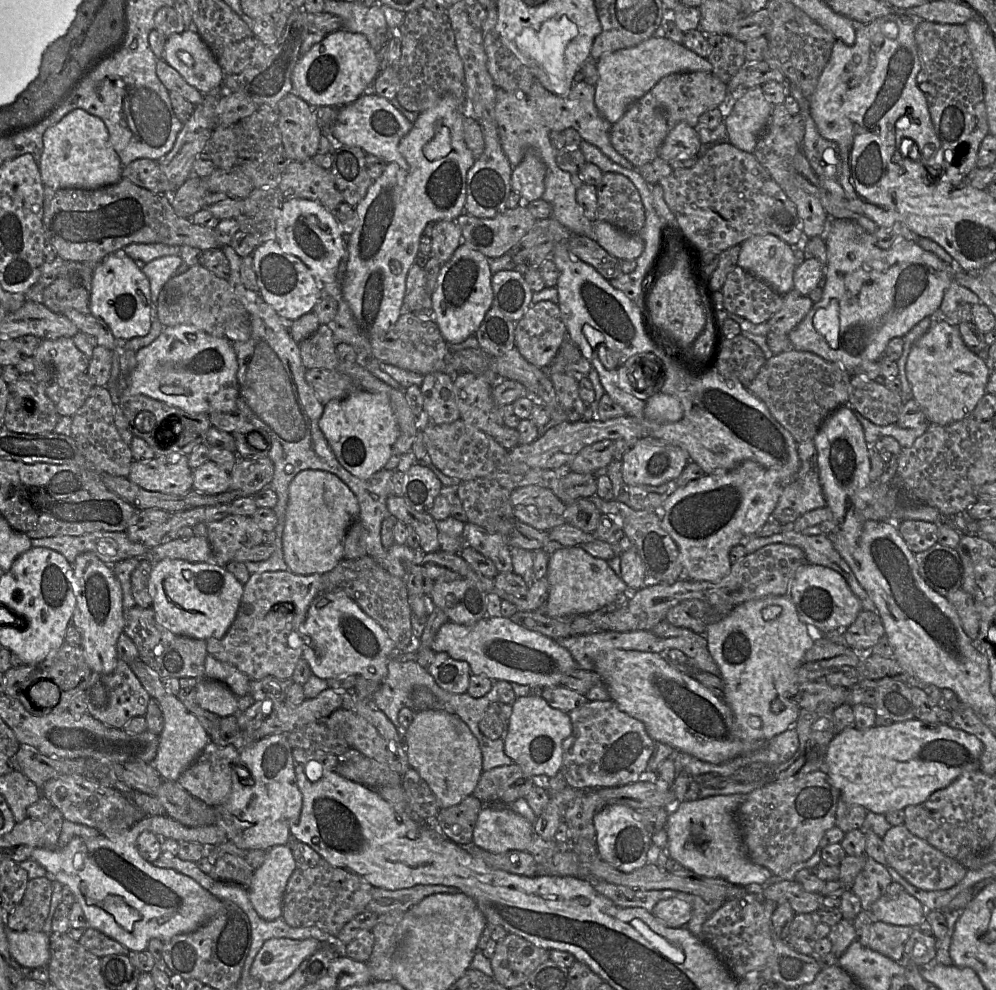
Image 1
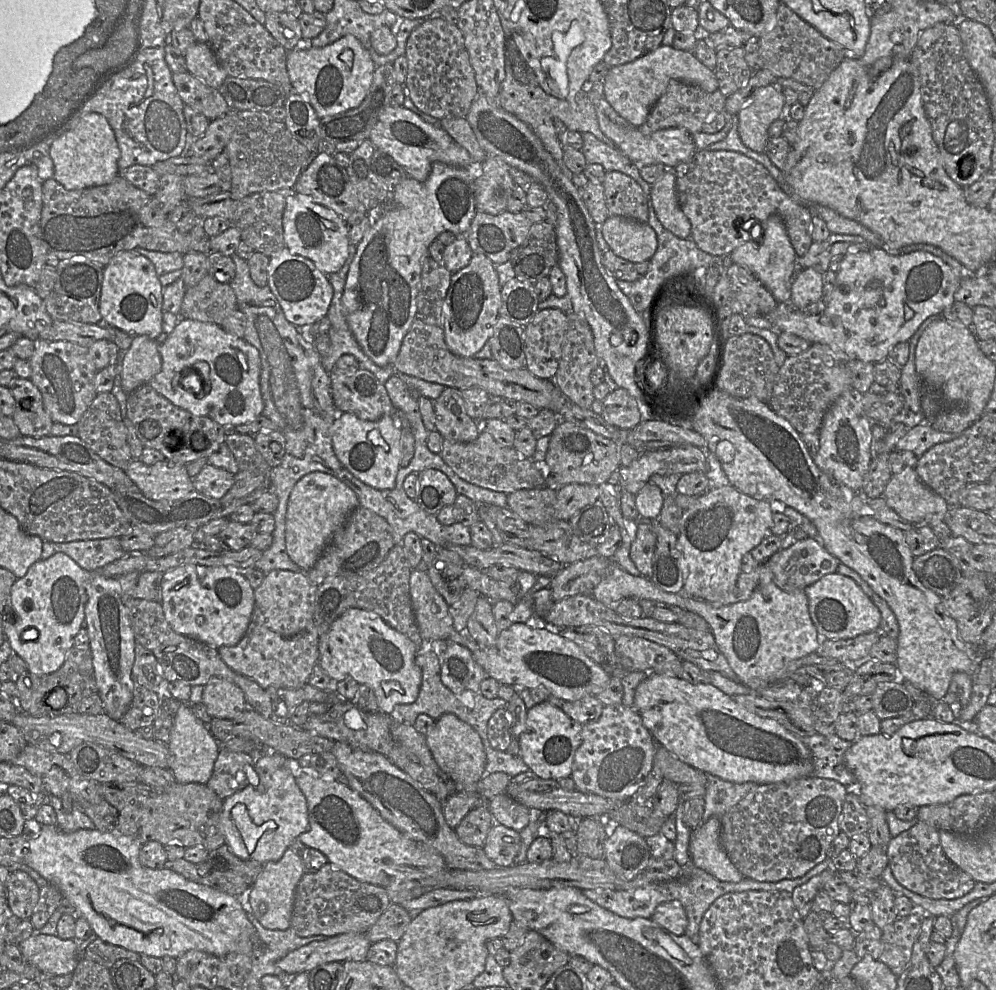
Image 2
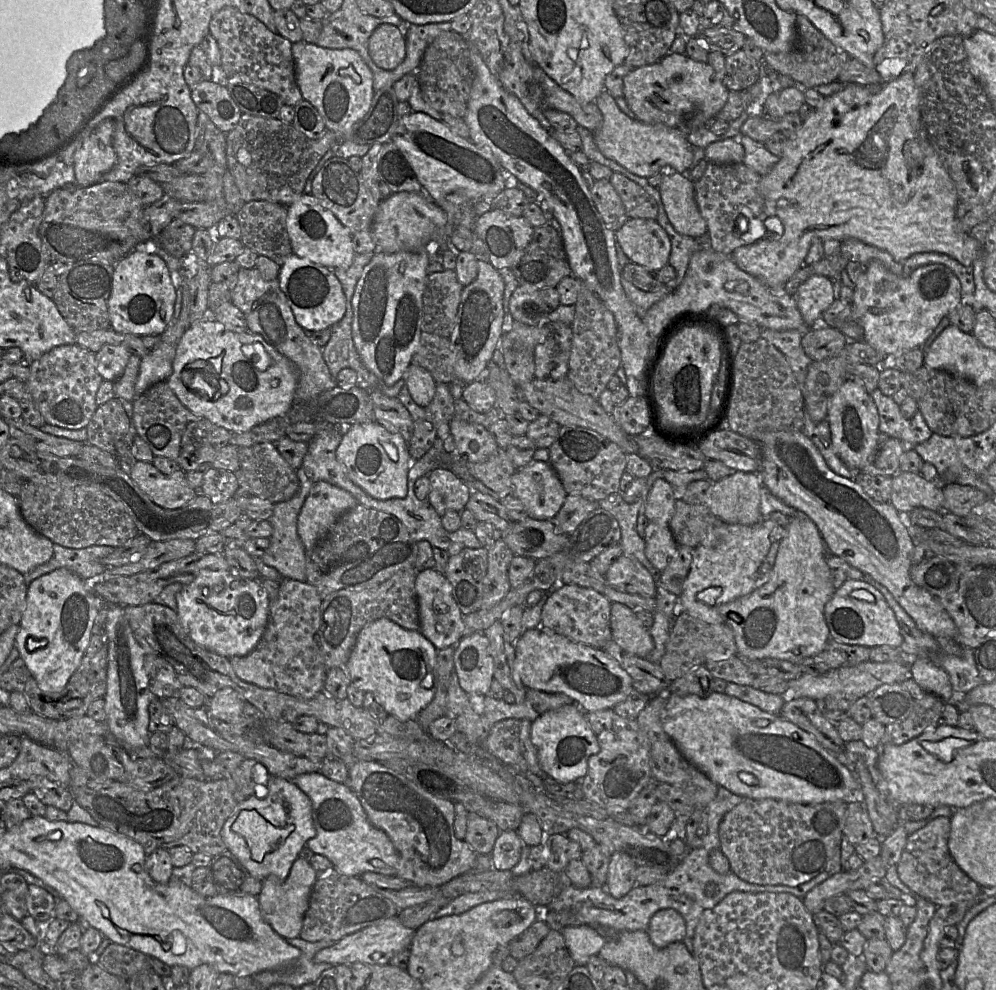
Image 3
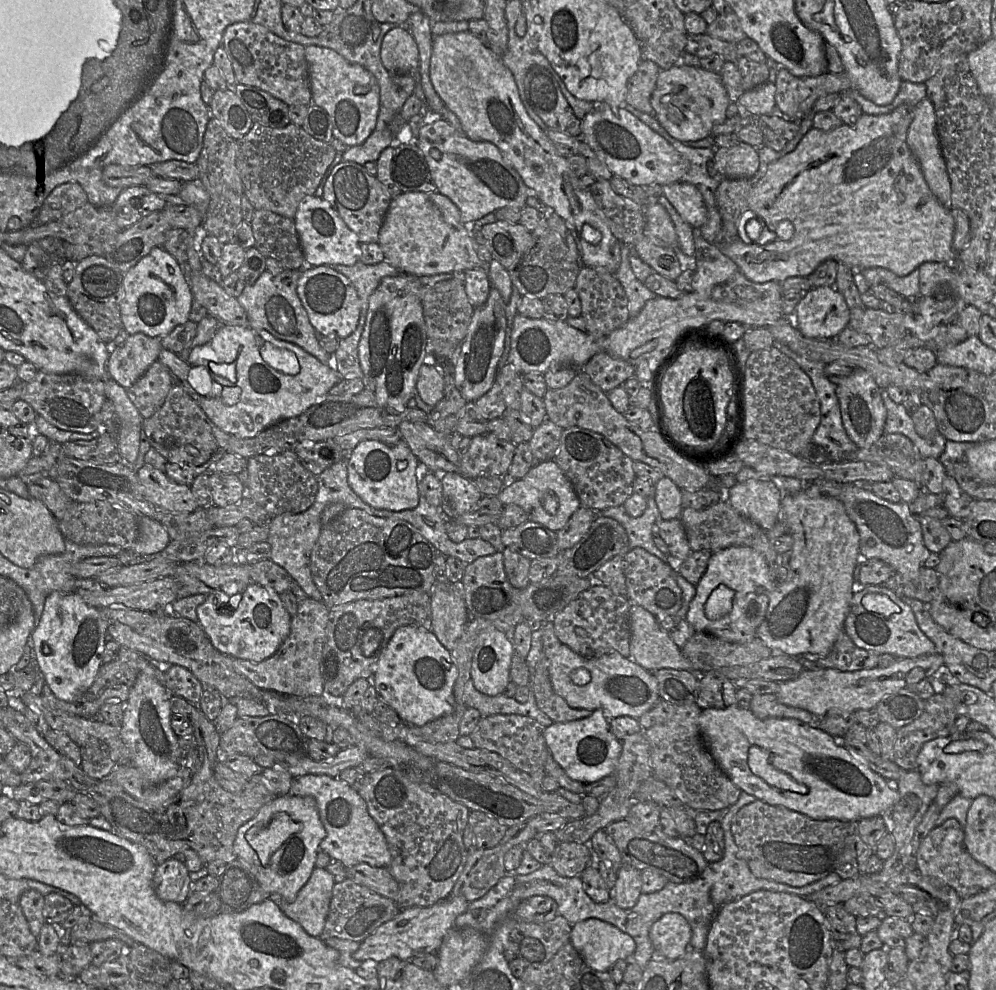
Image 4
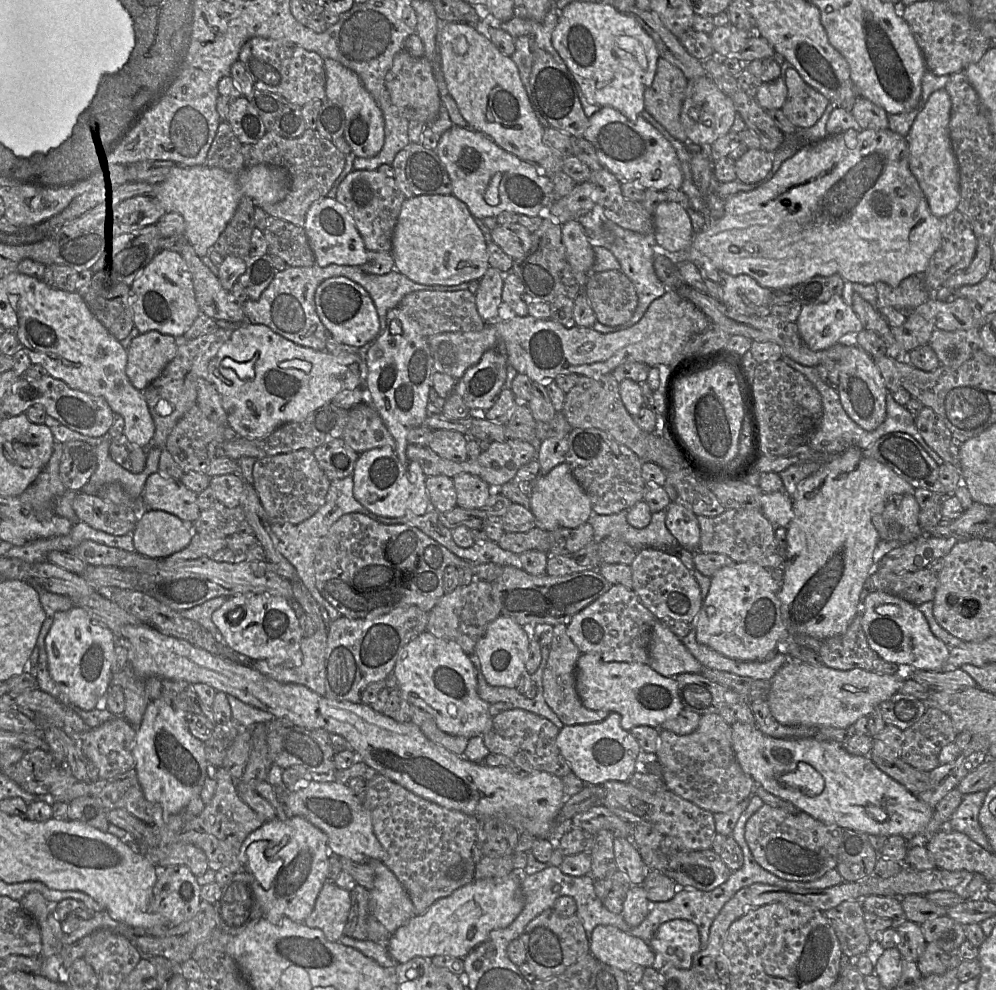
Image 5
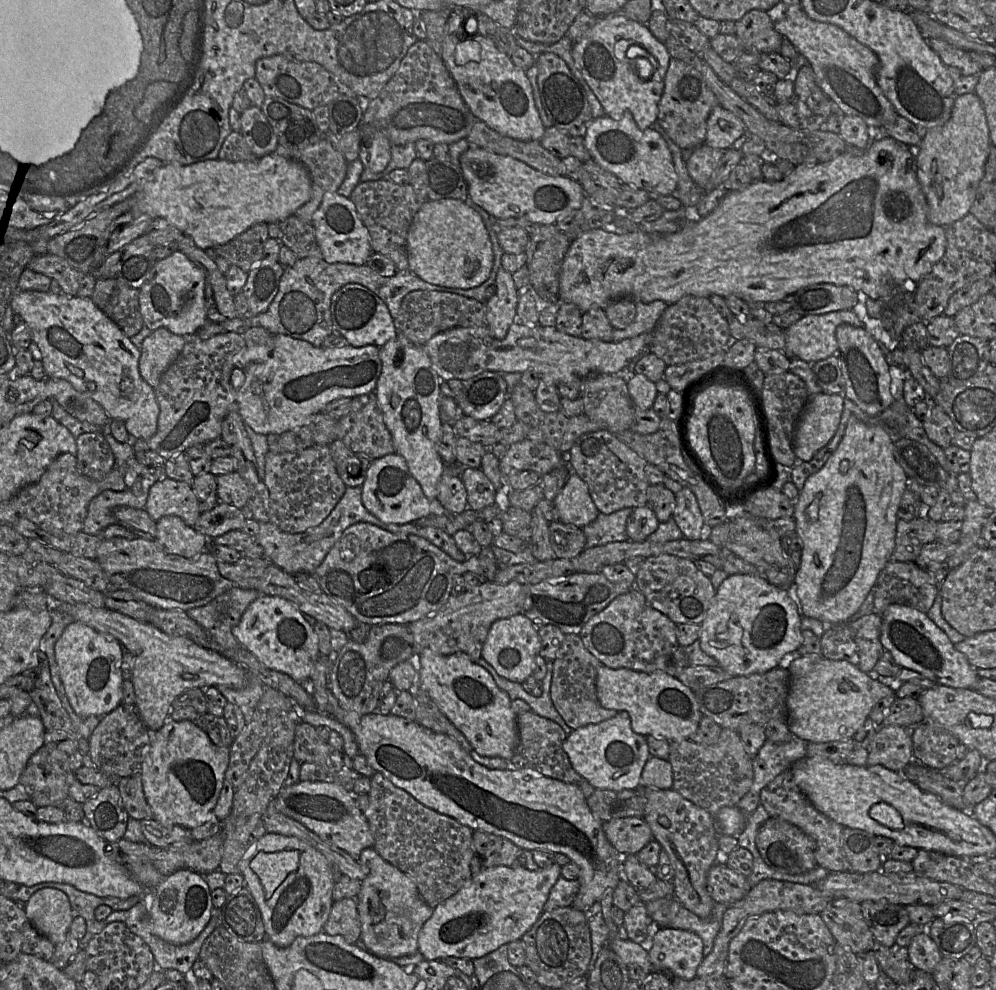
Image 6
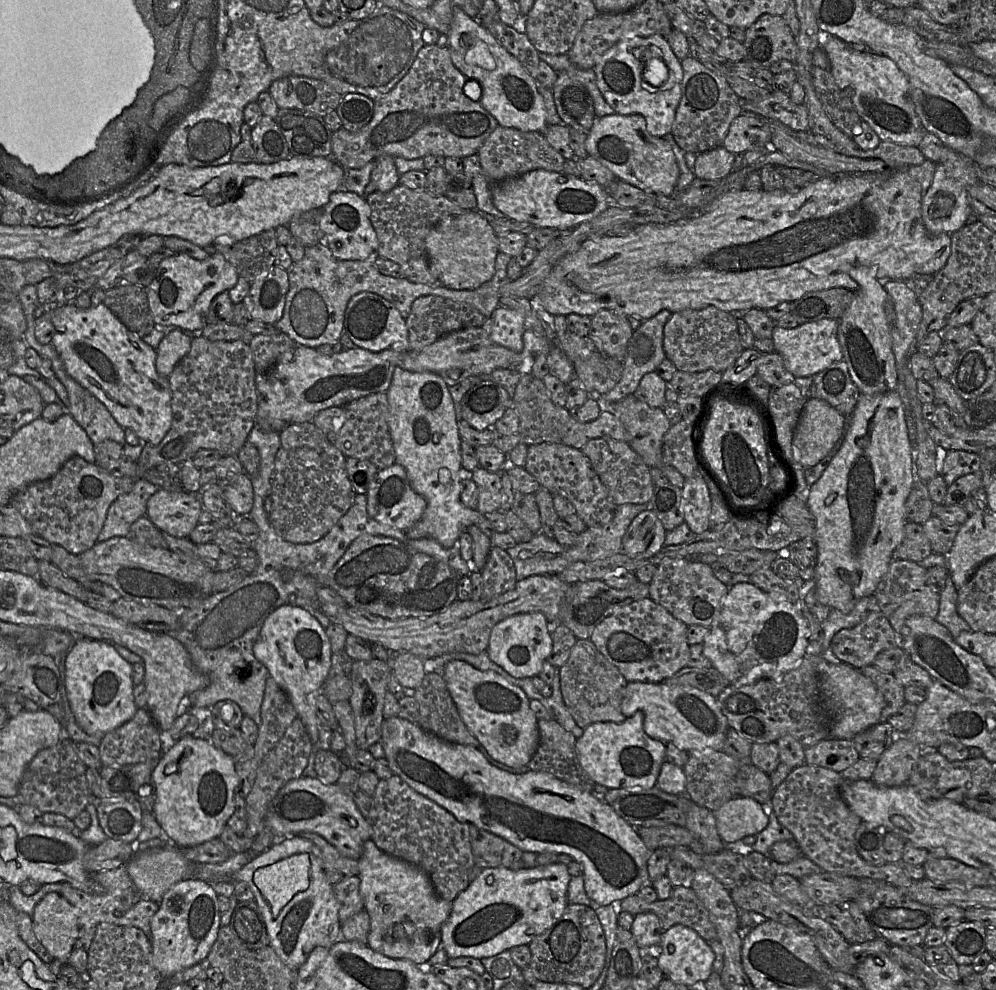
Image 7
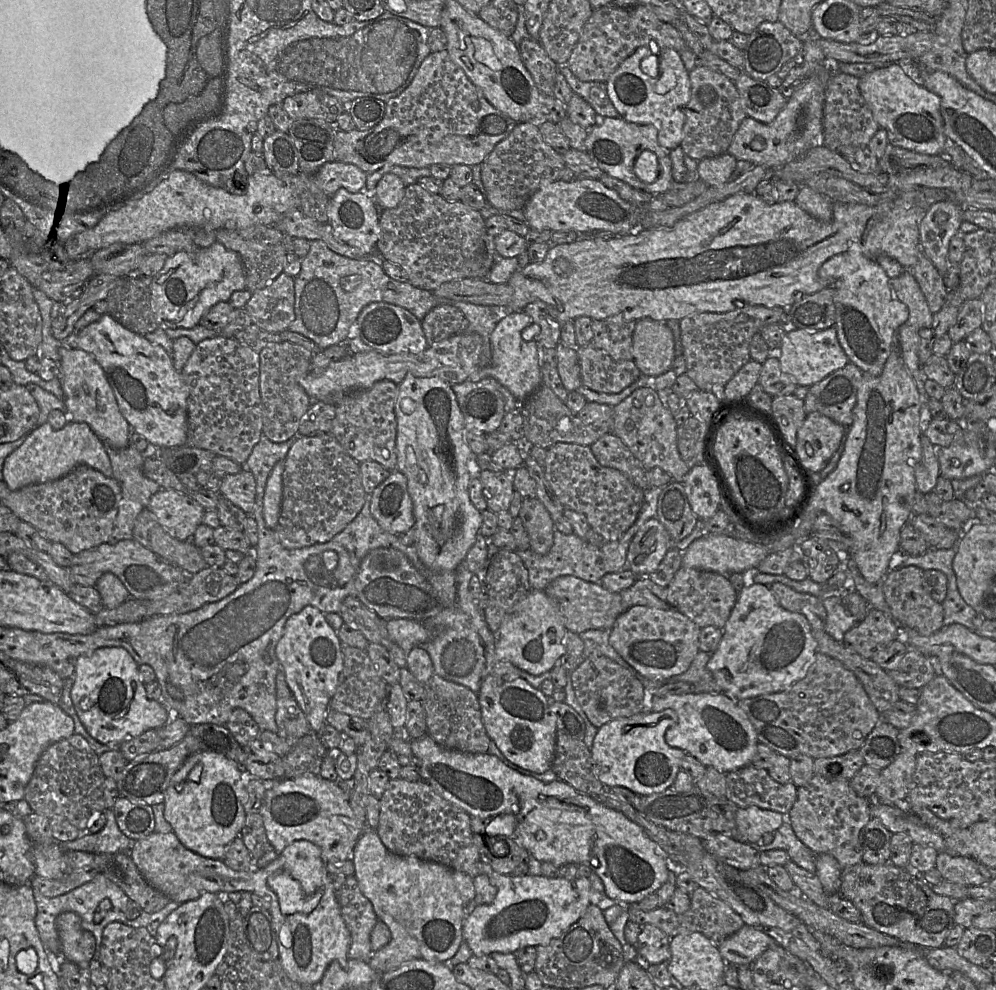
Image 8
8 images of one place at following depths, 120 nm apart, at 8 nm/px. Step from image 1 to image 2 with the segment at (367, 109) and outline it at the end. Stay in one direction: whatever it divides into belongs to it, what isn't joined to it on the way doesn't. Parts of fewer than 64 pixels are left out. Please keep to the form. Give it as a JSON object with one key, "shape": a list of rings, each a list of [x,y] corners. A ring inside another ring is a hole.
{"shape":[[[391,104],[383,108],[369,140],[376,148],[389,154],[408,176],[419,182],[426,181],[434,163],[460,168],[469,167],[473,163],[468,151],[459,146],[440,125],[424,121],[403,106]]]}

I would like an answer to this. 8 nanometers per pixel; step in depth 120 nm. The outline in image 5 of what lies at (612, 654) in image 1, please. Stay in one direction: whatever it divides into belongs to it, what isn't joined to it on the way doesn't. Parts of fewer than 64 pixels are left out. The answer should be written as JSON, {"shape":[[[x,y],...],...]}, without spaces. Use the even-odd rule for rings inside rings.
{"shape":[[[731,725],[732,746],[743,771],[767,792],[792,803],[799,811],[843,829],[867,835],[902,836],[910,845],[926,844],[938,831],[945,829],[940,816],[917,795],[882,772],[867,756],[852,755],[833,741],[814,738],[774,738],[763,734],[755,725]]]}

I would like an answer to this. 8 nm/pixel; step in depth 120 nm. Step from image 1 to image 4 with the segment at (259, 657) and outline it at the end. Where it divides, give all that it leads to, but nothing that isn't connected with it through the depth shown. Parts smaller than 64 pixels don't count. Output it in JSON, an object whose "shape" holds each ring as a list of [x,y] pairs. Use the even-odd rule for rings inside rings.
{"shape":[[[302,597],[298,601],[297,614],[291,618],[288,637],[271,657],[261,662],[231,657],[231,666],[263,691],[299,697],[323,696],[326,693],[322,676],[322,654],[327,637],[328,614],[329,609],[323,602]]]}

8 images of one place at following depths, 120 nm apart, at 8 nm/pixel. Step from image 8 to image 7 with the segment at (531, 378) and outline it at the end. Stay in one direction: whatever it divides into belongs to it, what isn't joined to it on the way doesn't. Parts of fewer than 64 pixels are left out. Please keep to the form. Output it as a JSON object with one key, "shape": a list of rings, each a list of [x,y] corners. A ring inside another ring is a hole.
{"shape":[[[499,305],[488,319],[489,335],[497,344],[520,352],[523,349],[525,320],[521,312]]]}

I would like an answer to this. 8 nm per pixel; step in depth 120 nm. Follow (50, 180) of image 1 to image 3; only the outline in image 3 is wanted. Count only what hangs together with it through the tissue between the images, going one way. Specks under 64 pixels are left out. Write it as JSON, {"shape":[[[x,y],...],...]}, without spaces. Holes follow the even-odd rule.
{"shape":[[[103,120],[75,152],[73,167],[78,187],[89,187],[98,182],[112,169],[116,153],[112,146],[114,124]]]}

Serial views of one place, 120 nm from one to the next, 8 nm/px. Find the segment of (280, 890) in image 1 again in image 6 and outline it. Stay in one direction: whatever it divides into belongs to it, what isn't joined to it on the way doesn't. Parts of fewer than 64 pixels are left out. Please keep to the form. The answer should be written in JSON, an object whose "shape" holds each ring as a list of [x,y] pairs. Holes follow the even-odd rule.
{"shape":[[[344,898],[334,901],[323,931],[332,936],[341,935],[351,944],[359,941],[361,939],[361,924],[357,899]]]}

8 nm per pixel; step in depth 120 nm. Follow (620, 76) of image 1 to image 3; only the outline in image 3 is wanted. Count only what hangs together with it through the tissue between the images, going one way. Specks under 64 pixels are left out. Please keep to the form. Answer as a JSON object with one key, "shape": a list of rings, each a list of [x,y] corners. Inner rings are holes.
{"shape":[[[671,52],[654,64],[633,68],[623,84],[623,98],[636,119],[650,125],[681,127],[682,117],[694,108],[705,118],[712,119],[724,107],[728,96],[729,90],[708,63]]]}

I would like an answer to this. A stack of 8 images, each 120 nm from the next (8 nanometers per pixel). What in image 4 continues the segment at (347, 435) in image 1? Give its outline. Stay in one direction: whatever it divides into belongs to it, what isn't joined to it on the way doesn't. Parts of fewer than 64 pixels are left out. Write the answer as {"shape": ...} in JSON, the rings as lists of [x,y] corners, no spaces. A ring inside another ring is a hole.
{"shape":[[[378,440],[361,441],[346,453],[346,464],[350,487],[370,506],[402,511],[414,509],[419,504],[419,475],[424,465],[420,465],[404,441],[395,445],[387,445]]]}

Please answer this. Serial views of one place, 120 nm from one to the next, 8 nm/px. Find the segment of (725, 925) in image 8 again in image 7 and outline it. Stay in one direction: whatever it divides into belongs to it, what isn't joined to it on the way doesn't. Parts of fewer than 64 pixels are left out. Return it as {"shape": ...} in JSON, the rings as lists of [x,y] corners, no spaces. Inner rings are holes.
{"shape":[[[688,886],[674,887],[668,899],[646,902],[637,894],[620,901],[623,911],[637,915],[654,913],[658,916],[663,931],[674,925],[683,925],[696,931],[706,942],[718,939],[715,925],[710,920],[707,909],[696,893]]]}

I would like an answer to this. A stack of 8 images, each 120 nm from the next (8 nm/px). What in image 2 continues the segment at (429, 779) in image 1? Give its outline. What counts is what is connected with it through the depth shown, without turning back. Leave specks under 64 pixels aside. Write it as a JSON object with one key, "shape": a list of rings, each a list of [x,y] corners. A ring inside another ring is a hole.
{"shape":[[[451,713],[435,720],[424,736],[440,770],[453,783],[453,792],[443,803],[443,814],[446,823],[454,830],[473,808],[485,804],[478,793],[478,783],[485,773],[485,750],[476,730]]]}

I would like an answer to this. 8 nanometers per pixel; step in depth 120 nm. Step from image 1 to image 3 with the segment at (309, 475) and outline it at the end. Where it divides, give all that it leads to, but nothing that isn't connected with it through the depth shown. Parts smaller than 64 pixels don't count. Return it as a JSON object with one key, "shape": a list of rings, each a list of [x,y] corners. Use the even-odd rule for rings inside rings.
{"shape":[[[328,482],[315,483],[297,521],[297,532],[306,553],[316,547],[334,523],[357,504],[348,491]]]}

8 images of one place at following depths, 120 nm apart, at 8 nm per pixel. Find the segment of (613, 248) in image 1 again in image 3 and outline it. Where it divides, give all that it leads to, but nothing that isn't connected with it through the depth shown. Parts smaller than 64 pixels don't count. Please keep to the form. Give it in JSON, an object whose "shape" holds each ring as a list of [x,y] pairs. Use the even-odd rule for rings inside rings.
{"shape":[[[629,218],[615,232],[617,243],[631,262],[657,271],[668,264],[671,242],[656,220]]]}

